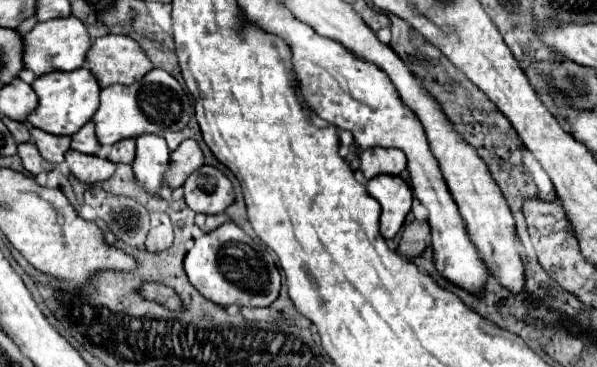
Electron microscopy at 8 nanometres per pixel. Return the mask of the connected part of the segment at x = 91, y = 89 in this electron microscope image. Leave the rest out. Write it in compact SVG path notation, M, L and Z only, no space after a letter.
M84 67L70 73L52 71L48 75L42 75L32 83L32 89L38 95L38 107L26 117L26 121L50 135L74 135L92 119L98 109L100 87L94 75Z

